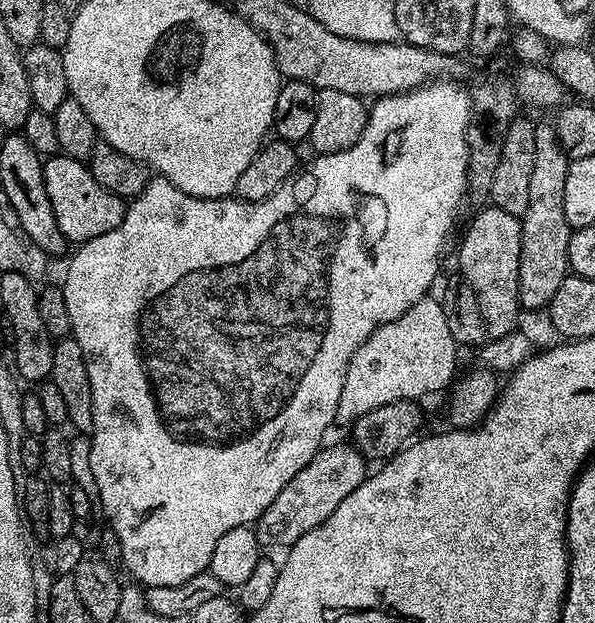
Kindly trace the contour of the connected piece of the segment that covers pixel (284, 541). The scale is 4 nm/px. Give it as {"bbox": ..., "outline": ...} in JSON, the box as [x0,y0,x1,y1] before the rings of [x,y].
{"bbox":[255,443,367,550],"outline":[[[326,443],[317,451],[315,458],[311,458],[311,462],[307,462],[307,466],[303,466],[303,470],[299,470],[299,474],[295,474],[295,478],[291,478],[291,482],[287,482],[283,490],[279,490],[275,502],[271,502],[267,510],[263,510],[255,525],[257,540],[262,546],[278,544],[281,550],[299,542],[303,534],[327,522],[327,518],[335,514],[335,506],[339,506],[339,502],[343,502],[343,498],[347,498],[351,490],[355,490],[364,482],[367,475],[365,467],[365,457],[352,443]]]}

